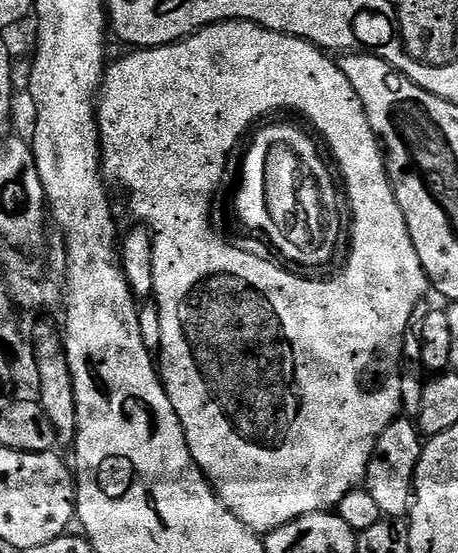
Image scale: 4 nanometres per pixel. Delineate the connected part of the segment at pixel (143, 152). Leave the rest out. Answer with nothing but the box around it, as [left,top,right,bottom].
[97,20,429,534]

